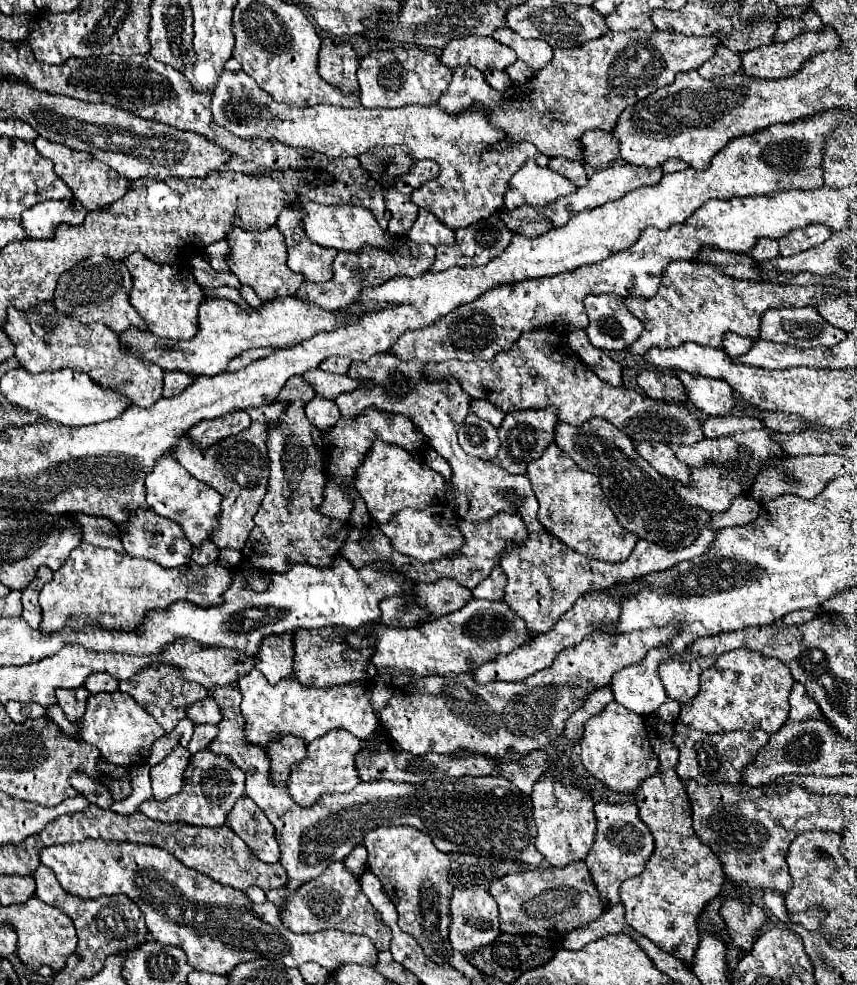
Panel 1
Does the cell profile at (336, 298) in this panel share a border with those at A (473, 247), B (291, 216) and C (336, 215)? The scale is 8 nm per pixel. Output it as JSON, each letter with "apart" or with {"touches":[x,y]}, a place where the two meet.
{"A":{"touches":[434,259]},"B":{"touches":[330,278]},"C":{"touches":[365,246]}}

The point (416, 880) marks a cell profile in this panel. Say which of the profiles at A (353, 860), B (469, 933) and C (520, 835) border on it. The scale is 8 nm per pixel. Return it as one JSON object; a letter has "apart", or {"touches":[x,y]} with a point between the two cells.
{"A":{"touches":[367,855]},"B":{"touches":[450,920]},"C":{"touches":[412,827]}}

